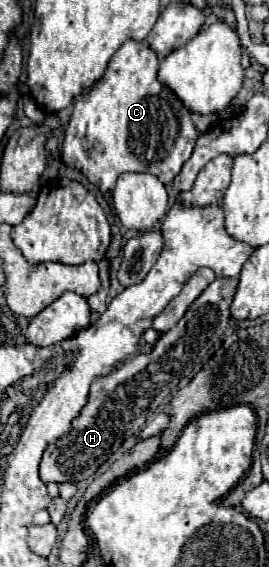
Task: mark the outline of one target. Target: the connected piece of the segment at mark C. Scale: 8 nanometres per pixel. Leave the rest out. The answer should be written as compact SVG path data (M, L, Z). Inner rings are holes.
M129 40L113 54L103 78L73 106L61 146L61 156L69 168L79 170L101 192L113 190L117 178L125 172L149 172L163 184L171 184L195 148L199 132L191 122L191 112L167 86L157 80L157 70L157 54L145 42Z

